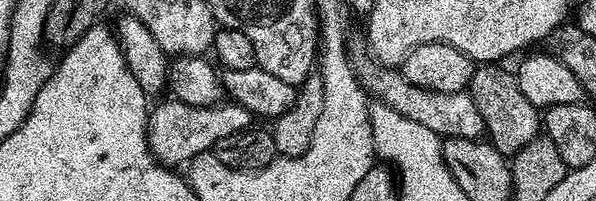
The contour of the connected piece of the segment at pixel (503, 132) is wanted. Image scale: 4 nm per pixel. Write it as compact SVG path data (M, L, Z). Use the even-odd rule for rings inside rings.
M499 62L486 63L475 69L477 71L466 84L466 90L474 105L478 105L478 113L482 113L487 142L491 143L494 149L498 149L498 153L513 157L541 134L541 112L533 103L526 101L526 93L518 89L515 74L511 70L507 71L504 65Z

